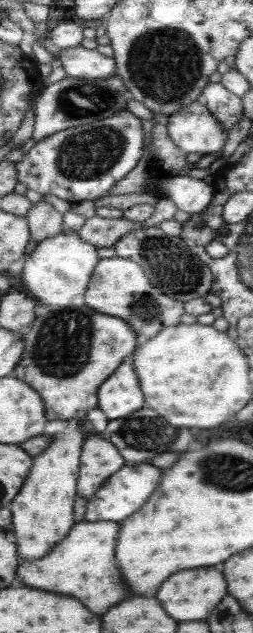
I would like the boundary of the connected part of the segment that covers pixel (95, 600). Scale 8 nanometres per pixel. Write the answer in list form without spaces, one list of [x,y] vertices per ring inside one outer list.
[[[117,521],[75,522],[67,535],[57,541],[53,549],[49,549],[49,553],[45,553],[45,557],[41,557],[39,561],[23,561],[17,567],[17,575],[27,587],[69,595],[81,601],[81,605],[85,605],[89,611],[103,613],[107,611],[107,607],[127,595],[113,557],[118,529]]]

